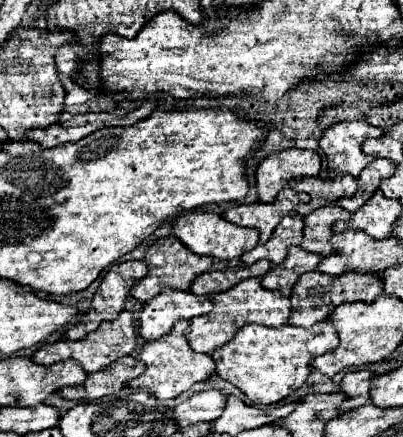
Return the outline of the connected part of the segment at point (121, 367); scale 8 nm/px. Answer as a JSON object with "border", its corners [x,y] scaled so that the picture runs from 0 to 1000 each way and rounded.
{"border":[[[308,815],[303,824],[288,824],[268,842],[253,842],[248,851],[218,856],[203,879],[164,883],[149,897],[149,906],[169,915],[243,915],[253,906],[273,906],[283,897],[298,897],[313,883],[313,870],[342,865],[357,847],[357,833],[328,815]]]}

